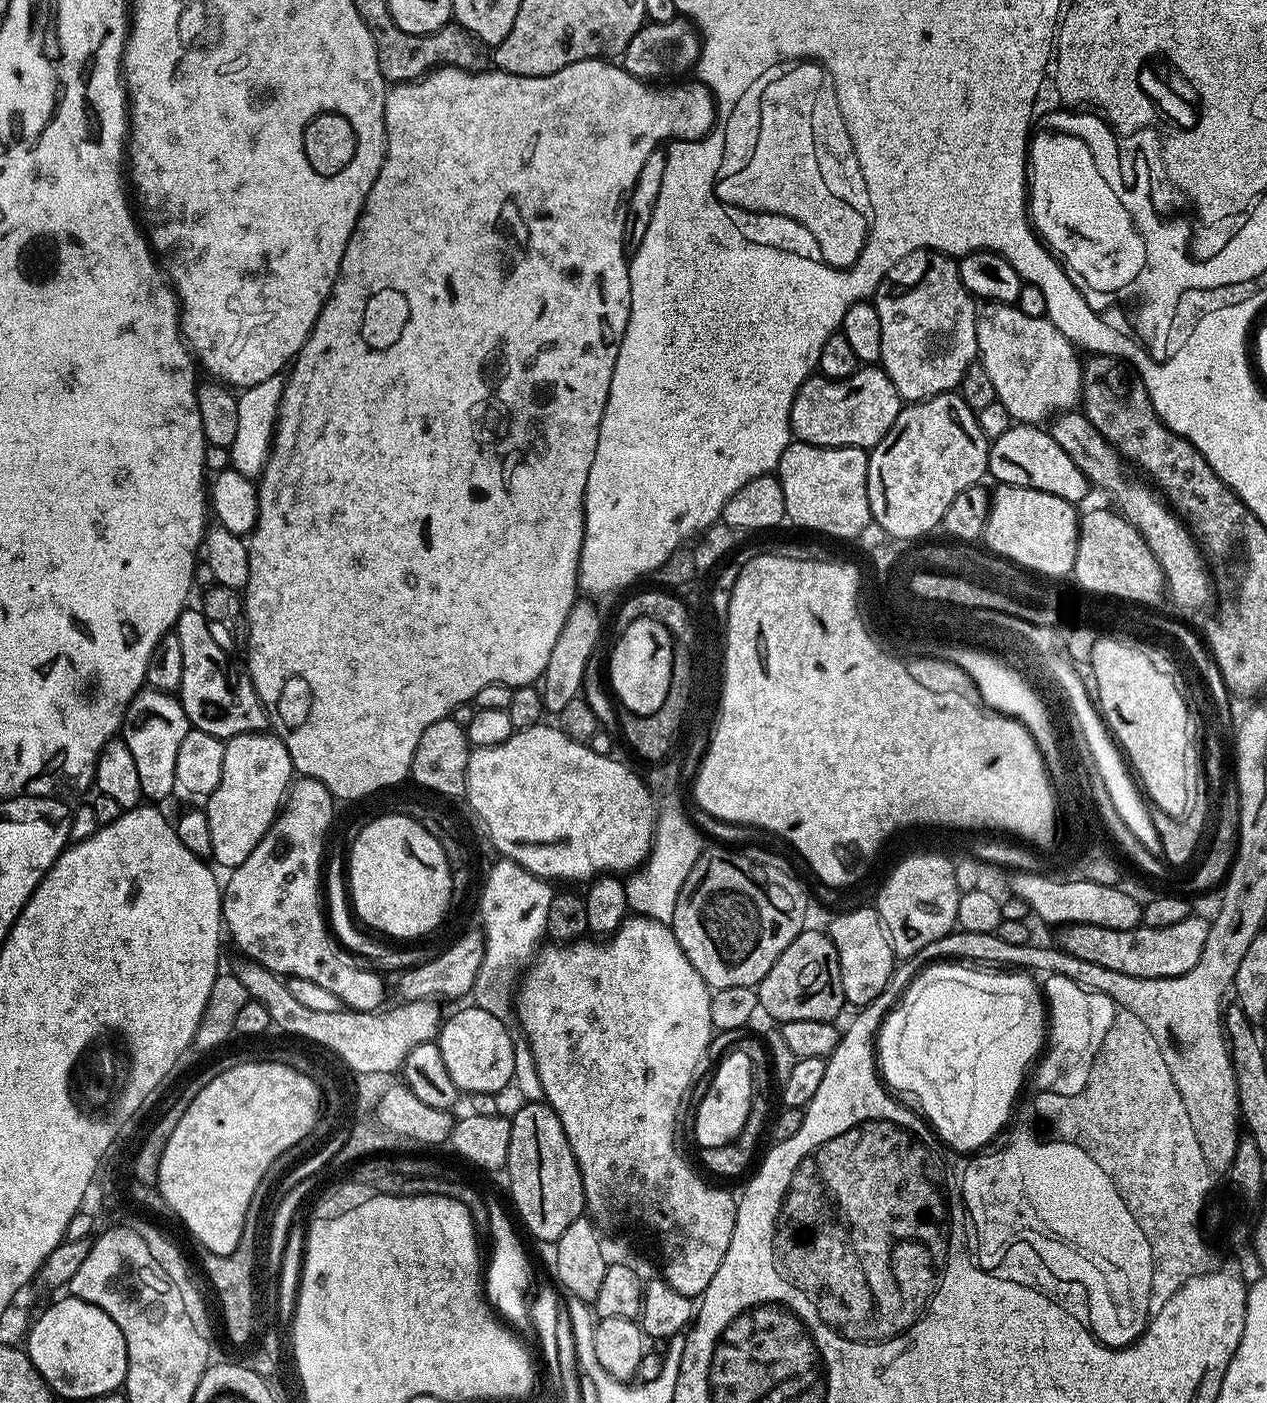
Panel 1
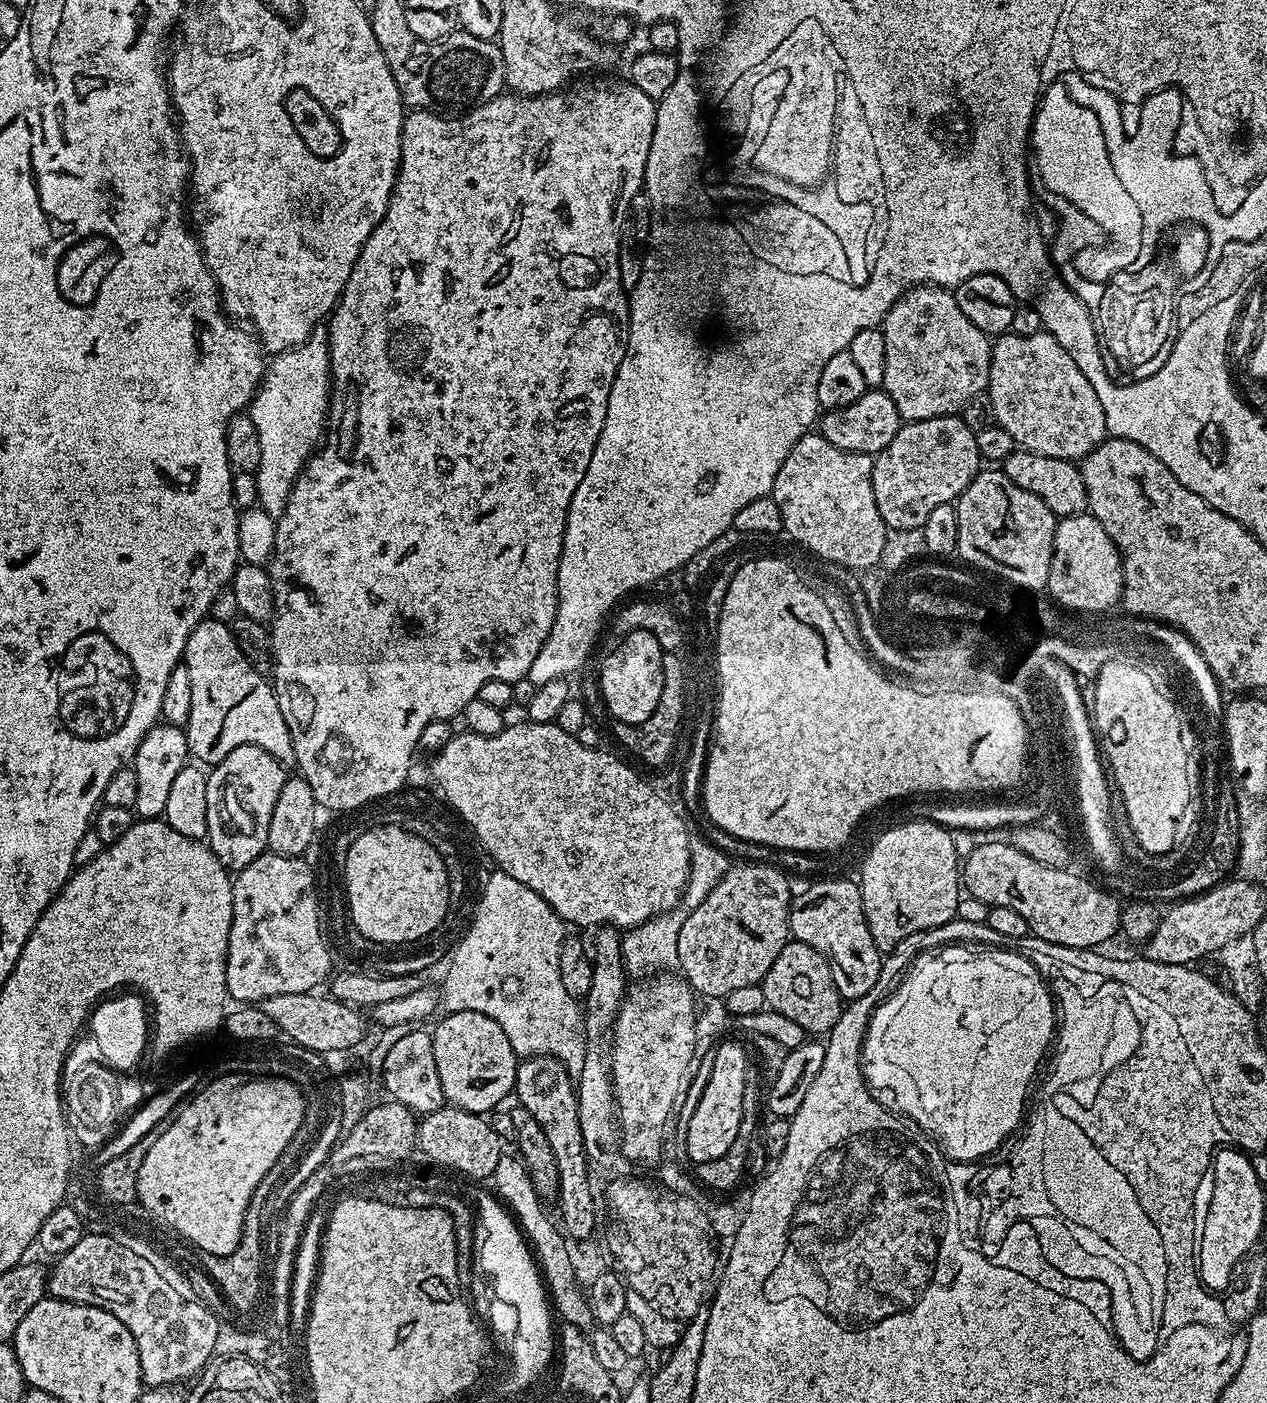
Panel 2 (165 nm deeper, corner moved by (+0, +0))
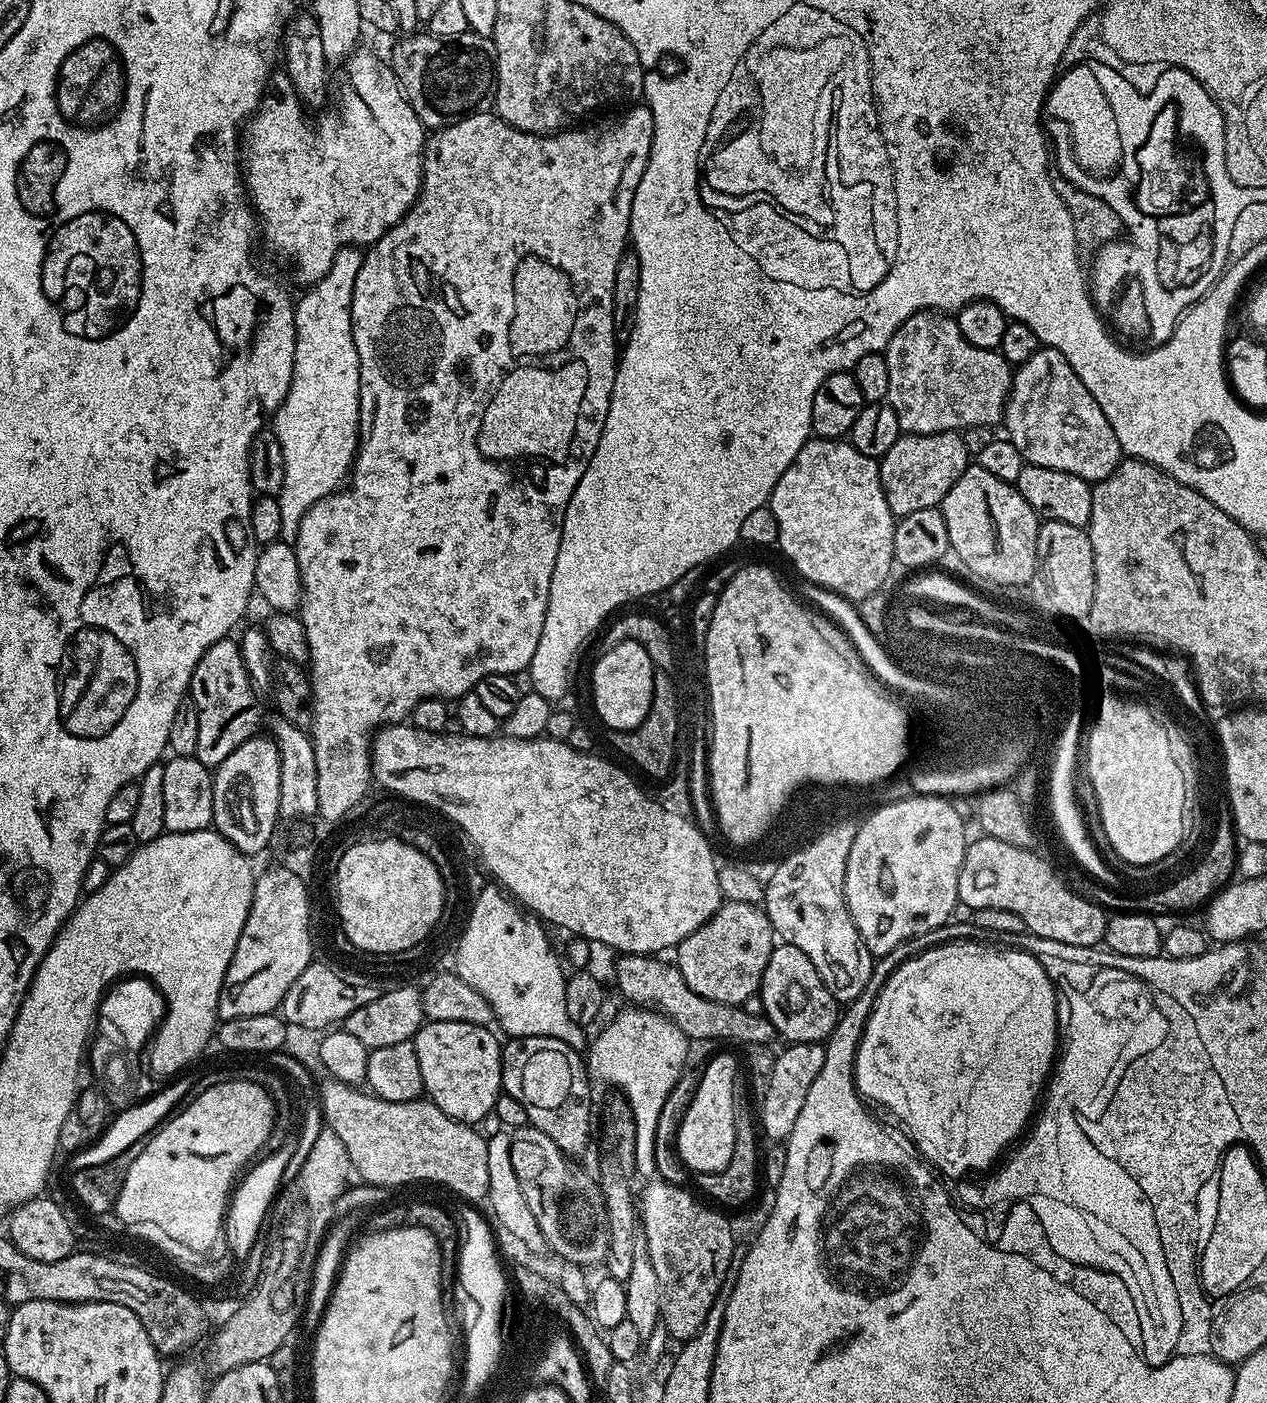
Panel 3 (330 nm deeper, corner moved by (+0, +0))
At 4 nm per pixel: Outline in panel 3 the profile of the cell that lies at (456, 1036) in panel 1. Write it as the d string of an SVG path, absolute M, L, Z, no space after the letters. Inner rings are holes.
M428 1020L421 1024L414 1037L427 1099L437 1104L450 1118L464 1124L476 1126L483 1116L491 1117L496 1100L502 1095L502 1044L496 1041L497 1033L492 1031L491 1027L474 1026L470 1022Z

